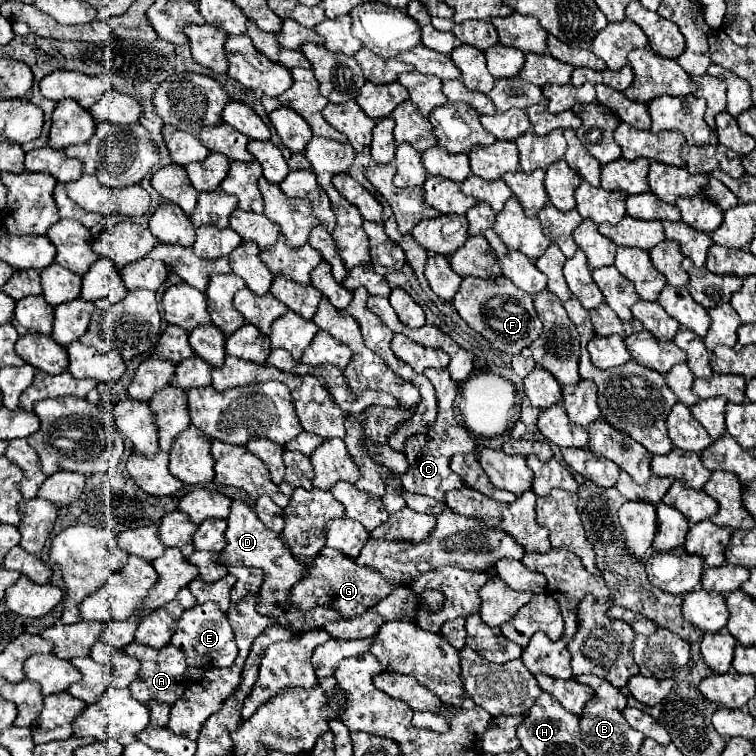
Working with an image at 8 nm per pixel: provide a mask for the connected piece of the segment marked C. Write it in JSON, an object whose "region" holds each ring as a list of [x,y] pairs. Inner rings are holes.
{"region":[[[426,369],[424,375],[432,381],[436,393],[438,393],[438,417],[428,429],[428,433],[418,433],[416,437],[408,437],[404,443],[404,455],[408,461],[408,471],[402,473],[402,485],[404,489],[420,495],[430,495],[438,501],[444,501],[446,493],[452,489],[462,489],[466,487],[456,473],[450,469],[450,459],[454,453],[474,453],[476,451],[476,439],[472,433],[468,433],[462,425],[456,421],[454,413],[454,399],[458,395],[458,385],[452,381],[448,369]]]}

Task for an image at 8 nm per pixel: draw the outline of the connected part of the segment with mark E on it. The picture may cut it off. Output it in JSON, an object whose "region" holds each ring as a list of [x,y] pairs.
{"region":[[[216,603],[194,605],[194,609],[184,611],[180,621],[178,621],[178,629],[172,635],[170,643],[186,653],[188,665],[200,665],[204,669],[228,667],[228,665],[234,663],[234,659],[238,655],[238,647],[236,647],[236,641],[234,641],[232,627],[230,627],[226,615],[220,611],[220,607]]]}

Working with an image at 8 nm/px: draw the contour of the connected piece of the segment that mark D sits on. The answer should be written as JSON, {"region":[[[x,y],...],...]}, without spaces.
{"region":[[[236,499],[232,503],[232,511],[230,511],[226,523],[228,523],[226,547],[220,553],[220,565],[224,565],[224,567],[240,565],[240,567],[260,567],[260,569],[264,569],[264,583],[262,583],[262,587],[258,591],[260,593],[259,613],[272,615],[276,621],[280,621],[280,625],[284,625],[292,633],[322,629],[328,621],[340,619],[340,613],[332,611],[332,609],[316,607],[314,611],[300,613],[298,609],[292,609],[288,605],[286,597],[288,597],[292,585],[298,583],[304,577],[304,565],[294,559],[294,555],[288,551],[284,539],[278,533],[274,533],[274,531],[270,531],[270,529],[266,529],[262,525],[262,521],[256,517],[254,509],[246,501]]]}

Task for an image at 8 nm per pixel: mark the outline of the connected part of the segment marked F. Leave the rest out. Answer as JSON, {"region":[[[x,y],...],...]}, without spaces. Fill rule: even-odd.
{"region":[[[502,275],[496,279],[464,277],[454,297],[454,309],[468,327],[478,331],[494,349],[506,355],[520,355],[520,351],[530,347],[542,329],[542,321],[534,311],[532,297],[520,293],[520,289],[516,289],[514,283]]]}

